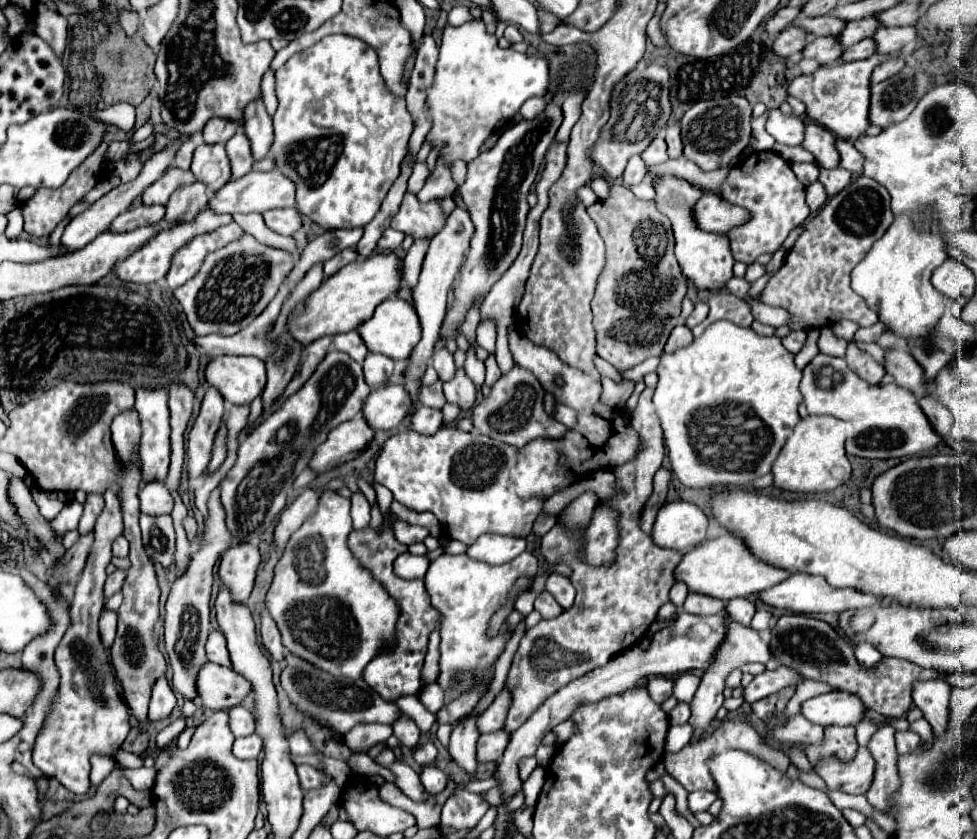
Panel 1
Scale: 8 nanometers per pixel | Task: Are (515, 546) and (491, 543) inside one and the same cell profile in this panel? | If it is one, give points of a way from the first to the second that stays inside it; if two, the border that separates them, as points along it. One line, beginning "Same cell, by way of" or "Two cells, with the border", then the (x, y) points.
Same cell, by way of (516, 547), (513, 553)

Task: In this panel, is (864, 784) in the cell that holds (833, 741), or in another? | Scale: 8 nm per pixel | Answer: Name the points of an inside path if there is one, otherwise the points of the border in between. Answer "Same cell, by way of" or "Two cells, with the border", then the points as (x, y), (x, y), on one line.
Two cells, with the border (814, 767), (816, 767), (823, 759), (828, 758), (835, 758), (843, 763), (851, 762), (851, 759), (855, 757), (859, 747)

